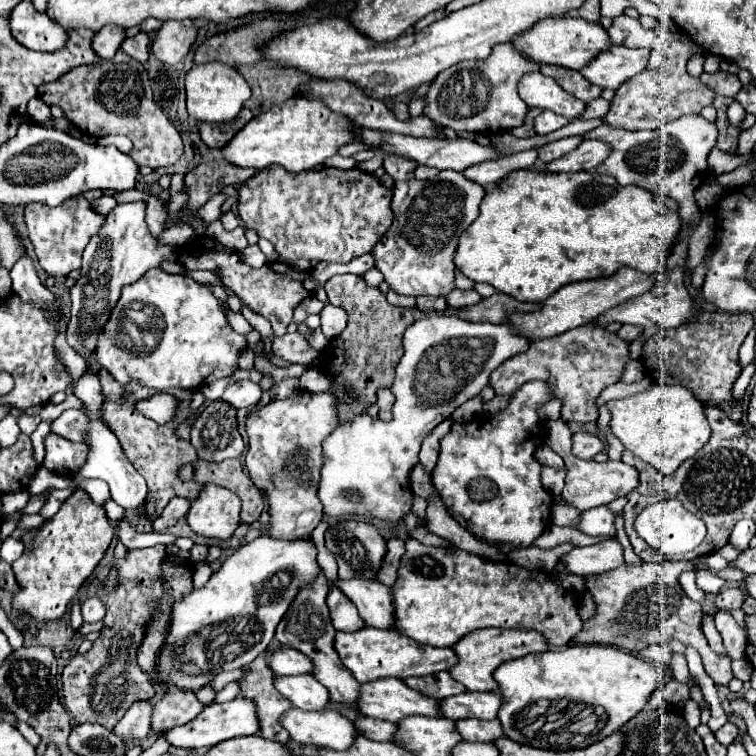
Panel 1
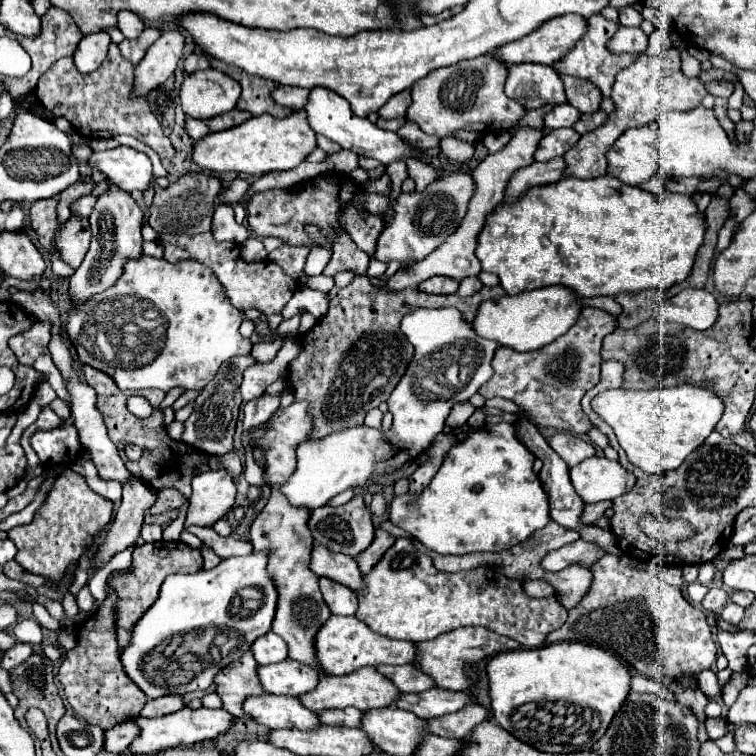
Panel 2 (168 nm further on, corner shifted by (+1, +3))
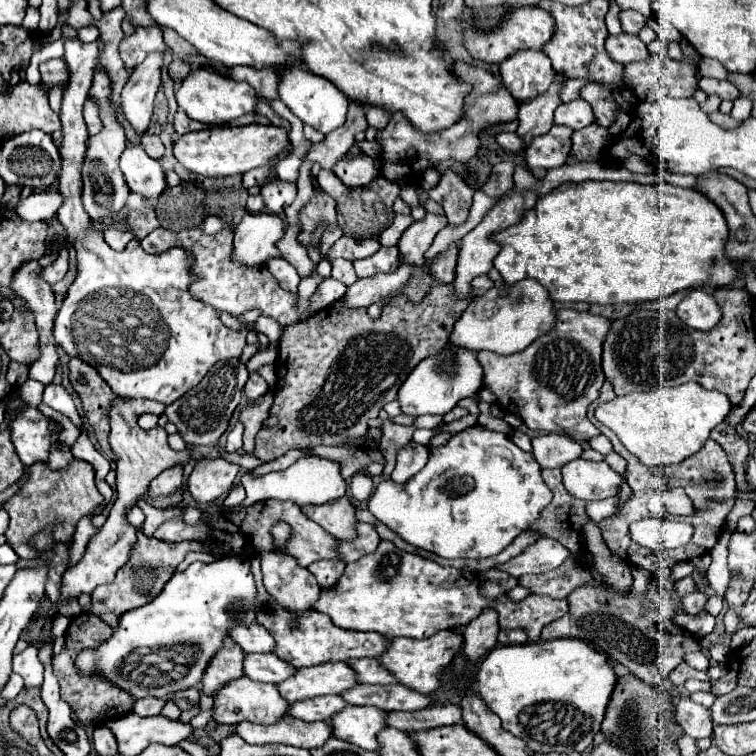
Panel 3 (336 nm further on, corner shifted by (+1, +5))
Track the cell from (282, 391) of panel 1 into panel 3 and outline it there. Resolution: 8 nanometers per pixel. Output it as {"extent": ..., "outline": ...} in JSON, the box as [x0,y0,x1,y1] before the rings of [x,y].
{"extent":[226,422,244,452],"outline":[[[236,422],[234,430],[228,434],[228,442],[226,442],[226,452],[236,452],[242,446],[242,434],[244,434],[244,424]]]}

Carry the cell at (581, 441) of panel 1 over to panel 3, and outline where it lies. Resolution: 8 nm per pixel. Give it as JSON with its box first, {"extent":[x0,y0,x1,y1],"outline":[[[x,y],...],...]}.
{"extent":[532,434,582,468],"outline":[[[542,434],[532,438],[534,458],[542,468],[562,468],[582,456],[582,446],[564,434]]]}

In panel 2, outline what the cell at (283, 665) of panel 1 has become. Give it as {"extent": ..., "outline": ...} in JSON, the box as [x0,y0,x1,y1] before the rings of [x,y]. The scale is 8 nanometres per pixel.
{"extent":[252,632,288,664],"outline":[[[274,632],[258,638],[258,642],[254,642],[252,646],[252,652],[258,664],[274,664],[274,662],[282,662],[288,658],[286,642]]]}

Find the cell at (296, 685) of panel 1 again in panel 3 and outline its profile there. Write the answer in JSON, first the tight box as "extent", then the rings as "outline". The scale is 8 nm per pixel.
{"extent":[244,654,298,684],"outline":[[[246,654],[244,672],[250,680],[280,684],[286,678],[294,676],[298,670],[280,660],[276,654]]]}

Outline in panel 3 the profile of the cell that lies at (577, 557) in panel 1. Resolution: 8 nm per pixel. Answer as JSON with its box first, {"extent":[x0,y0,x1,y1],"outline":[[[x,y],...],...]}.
{"extent":[500,538,570,578],"outline":[[[554,538],[538,540],[538,544],[532,544],[532,548],[526,548],[520,556],[506,562],[500,570],[520,578],[522,574],[544,574],[554,568],[558,568],[566,558],[570,556],[570,550]]]}

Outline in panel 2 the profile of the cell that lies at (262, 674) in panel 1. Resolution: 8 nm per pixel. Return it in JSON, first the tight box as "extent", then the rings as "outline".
{"extent":[214,650,264,720],"outline":[[[248,650],[246,654],[242,654],[242,658],[238,662],[232,662],[224,670],[220,670],[214,678],[216,694],[222,700],[222,708],[228,710],[230,714],[234,714],[236,718],[246,720],[246,714],[242,710],[242,702],[250,694],[264,692],[260,686],[256,668],[258,668],[258,664],[256,664],[252,652]]]}

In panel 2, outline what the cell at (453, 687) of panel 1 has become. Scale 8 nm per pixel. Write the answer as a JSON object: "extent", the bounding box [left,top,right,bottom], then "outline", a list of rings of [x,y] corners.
{"extent":[376,664,434,692],"outline":[[[406,664],[406,666],[378,666],[376,668],[382,676],[386,676],[400,692],[422,692],[434,686],[434,680],[430,680],[430,676],[426,678],[426,674],[416,672],[414,666]]]}

